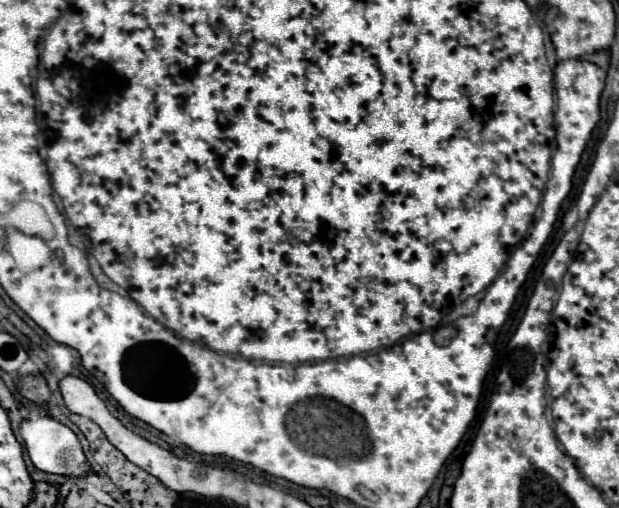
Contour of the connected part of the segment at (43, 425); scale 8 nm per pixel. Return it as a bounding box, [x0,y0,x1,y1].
[20,416,88,476]

